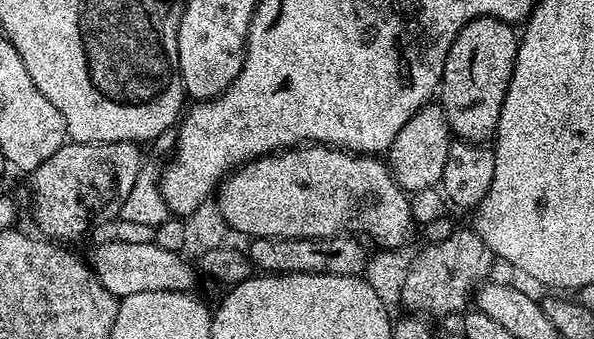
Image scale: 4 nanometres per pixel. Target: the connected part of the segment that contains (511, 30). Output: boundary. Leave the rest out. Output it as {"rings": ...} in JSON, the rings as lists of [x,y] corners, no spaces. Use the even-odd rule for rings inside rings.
{"rings":[[[478,18],[465,28],[453,40],[453,48],[449,48],[449,56],[445,60],[443,81],[441,83],[441,105],[447,123],[451,125],[452,135],[464,142],[487,144],[495,137],[495,129],[501,116],[501,104],[505,104],[505,92],[509,88],[509,80],[513,76],[515,57],[519,51],[517,30],[512,23],[503,22],[500,18]]]}

